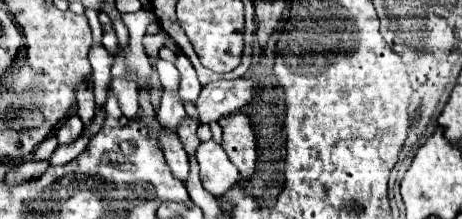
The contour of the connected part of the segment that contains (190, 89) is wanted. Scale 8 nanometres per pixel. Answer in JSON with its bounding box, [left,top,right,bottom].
[175,52,201,102]

